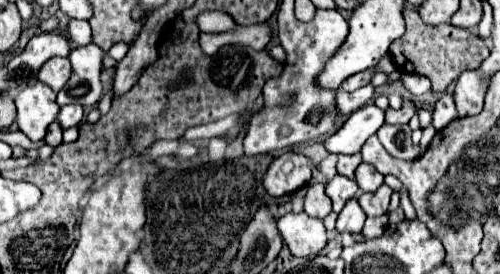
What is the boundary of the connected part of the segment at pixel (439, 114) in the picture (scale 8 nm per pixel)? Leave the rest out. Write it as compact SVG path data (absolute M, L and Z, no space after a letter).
M445 92L437 102L435 102L435 108L433 108L433 126L435 130L443 130L449 122L453 122L457 118L457 106L455 106L455 100L451 96L451 92Z

